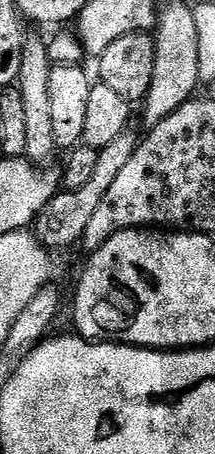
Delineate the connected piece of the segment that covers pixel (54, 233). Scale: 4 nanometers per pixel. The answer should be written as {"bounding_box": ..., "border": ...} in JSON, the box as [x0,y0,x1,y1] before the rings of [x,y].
{"bounding_box":[32,129,140,249],"border":[[[128,129],[120,133],[120,137],[115,137],[110,144],[104,145],[96,157],[96,169],[80,189],[59,190],[57,195],[40,209],[38,218],[32,224],[32,234],[42,242],[43,247],[55,249],[54,247],[70,247],[81,244],[84,233],[88,229],[88,220],[96,213],[100,201],[104,201],[104,193],[108,193],[108,188],[112,186],[112,181],[120,174],[120,169],[132,161],[132,153],[138,147],[140,135],[134,129]]]}

